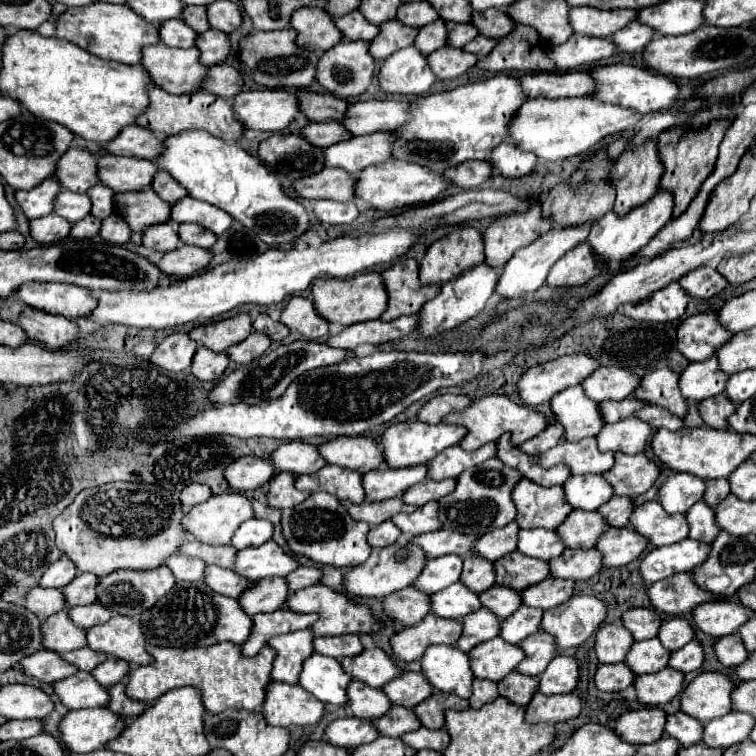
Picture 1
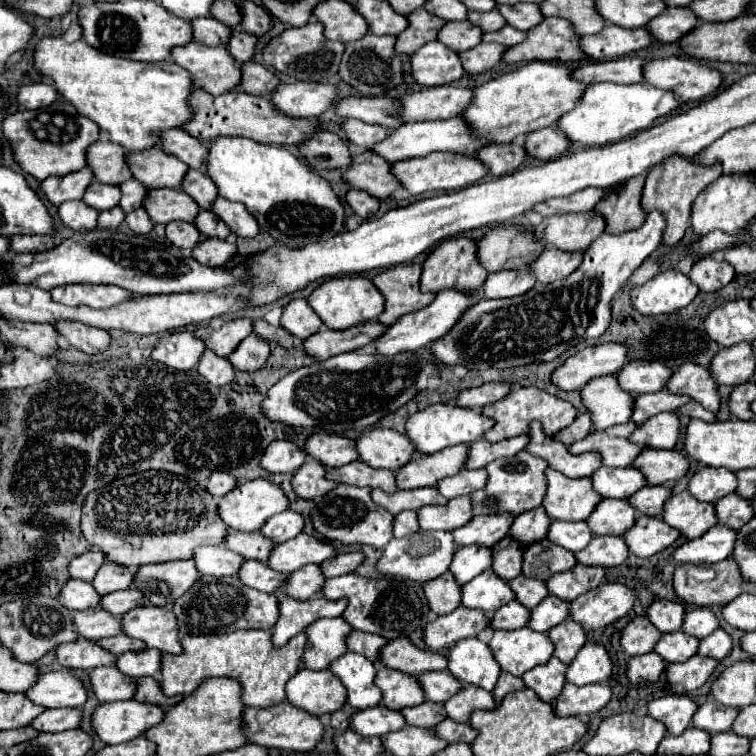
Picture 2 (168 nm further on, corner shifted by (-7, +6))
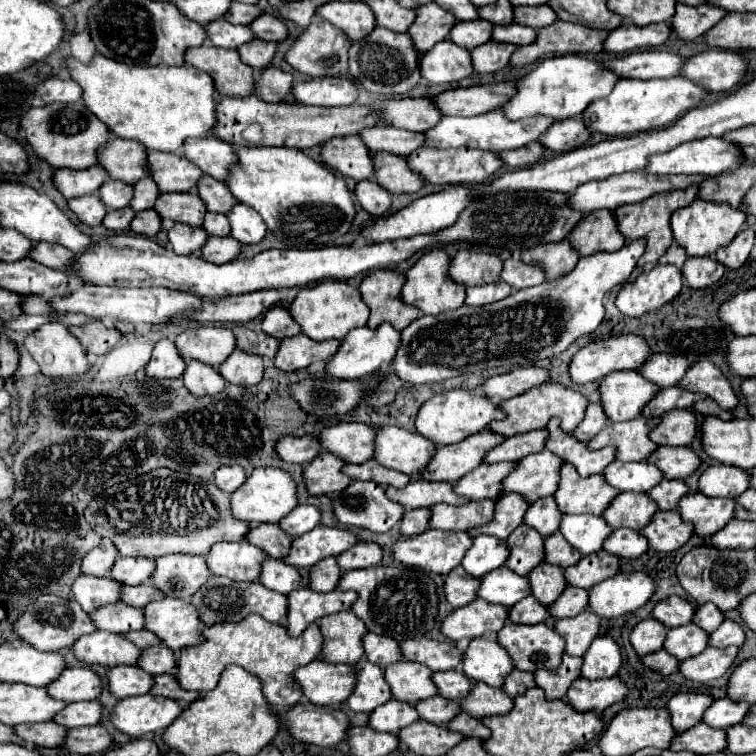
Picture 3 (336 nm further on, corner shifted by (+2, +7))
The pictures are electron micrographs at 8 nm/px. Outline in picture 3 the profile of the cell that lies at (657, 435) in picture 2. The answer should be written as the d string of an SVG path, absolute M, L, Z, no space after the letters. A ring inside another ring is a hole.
M672 409L672 413L664 413L662 423L650 433L652 441L656 441L658 445L690 445L692 439L698 433L698 415L690 409Z

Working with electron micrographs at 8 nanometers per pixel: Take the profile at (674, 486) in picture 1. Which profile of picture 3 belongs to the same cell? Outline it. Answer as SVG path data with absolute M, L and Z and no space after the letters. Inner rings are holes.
M712 465L700 477L700 491L716 491L708 497L738 497L750 487L750 471L732 465Z

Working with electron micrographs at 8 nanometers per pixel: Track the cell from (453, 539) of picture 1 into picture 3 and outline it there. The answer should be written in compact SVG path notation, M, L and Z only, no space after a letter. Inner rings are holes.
M504 493L496 503L496 519L492 519L488 525L480 529L468 531L470 537L484 533L484 535L494 535L498 539L506 539L524 521L528 505L530 503L520 493Z

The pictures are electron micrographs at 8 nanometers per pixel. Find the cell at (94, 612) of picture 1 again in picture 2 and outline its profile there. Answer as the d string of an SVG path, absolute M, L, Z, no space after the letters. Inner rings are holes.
M119 590L113 594L101 596L101 602L99 602L99 606L103 610L107 610L115 616L121 616L143 604L149 604L149 602L145 602L145 598L141 598L141 594L137 594L137 590Z

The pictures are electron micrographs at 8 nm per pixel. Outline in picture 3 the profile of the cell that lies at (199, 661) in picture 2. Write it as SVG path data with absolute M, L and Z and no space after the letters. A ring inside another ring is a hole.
M252 613L246 619L238 623L224 623L224 625L212 625L204 631L206 641L196 647L184 647L178 655L178 671L176 677L184 689L206 693L214 689L220 681L222 671L228 665L240 665L250 673L256 673L264 683L264 695L268 703L272 703L276 709L286 709L296 705L302 699L302 689L298 683L294 683L292 673L316 659L324 645L324 635L320 631L320 625L310 625L300 637L290 637L286 625L270 623L264 617Z

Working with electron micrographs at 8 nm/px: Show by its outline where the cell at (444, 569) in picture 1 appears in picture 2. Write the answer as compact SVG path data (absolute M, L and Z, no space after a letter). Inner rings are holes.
M461 546L457 548L449 572L455 576L457 584L465 584L477 574L491 566L491 548L485 546Z

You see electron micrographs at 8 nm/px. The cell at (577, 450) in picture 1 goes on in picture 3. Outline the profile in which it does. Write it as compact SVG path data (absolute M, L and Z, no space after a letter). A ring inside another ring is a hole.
M638 417L632 421L610 423L608 429L600 431L588 447L602 449L614 445L618 449L616 459L620 461L646 461L650 453L658 449L658 445L650 439L650 431L660 425L658 417Z

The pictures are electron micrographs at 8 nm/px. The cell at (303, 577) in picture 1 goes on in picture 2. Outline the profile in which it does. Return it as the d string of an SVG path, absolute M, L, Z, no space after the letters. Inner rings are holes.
M339 554L319 564L319 568L325 578L333 578L333 576L343 576L343 574L353 572L357 564L361 564L361 560L363 560L361 554Z

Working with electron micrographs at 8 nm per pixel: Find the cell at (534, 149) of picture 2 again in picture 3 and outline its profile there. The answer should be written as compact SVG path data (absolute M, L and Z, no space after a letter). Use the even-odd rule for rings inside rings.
M564 119L558 121L558 125L552 125L552 129L548 129L540 143L544 143L544 147L554 153L562 153L584 145L590 139L590 135L592 131L582 119Z

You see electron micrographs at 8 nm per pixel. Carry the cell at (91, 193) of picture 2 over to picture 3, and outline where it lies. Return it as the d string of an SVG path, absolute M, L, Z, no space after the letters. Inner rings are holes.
M110 179L110 181L106 181L100 187L98 193L100 193L102 201L108 203L108 207L112 207L112 209L124 209L132 201L132 197L134 197L134 185Z

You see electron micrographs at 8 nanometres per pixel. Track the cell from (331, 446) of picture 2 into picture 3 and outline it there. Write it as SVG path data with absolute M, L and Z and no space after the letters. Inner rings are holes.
M338 423L322 431L320 443L348 463L364 463L374 459L376 433L378 427L366 423Z

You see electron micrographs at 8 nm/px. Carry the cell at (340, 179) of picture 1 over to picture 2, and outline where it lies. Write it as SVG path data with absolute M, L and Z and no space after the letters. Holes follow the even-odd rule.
M363 152L353 156L351 166L343 172L343 180L357 190L365 190L375 198L387 198L393 190L397 190L397 180L389 174L389 162L379 158L373 152Z

